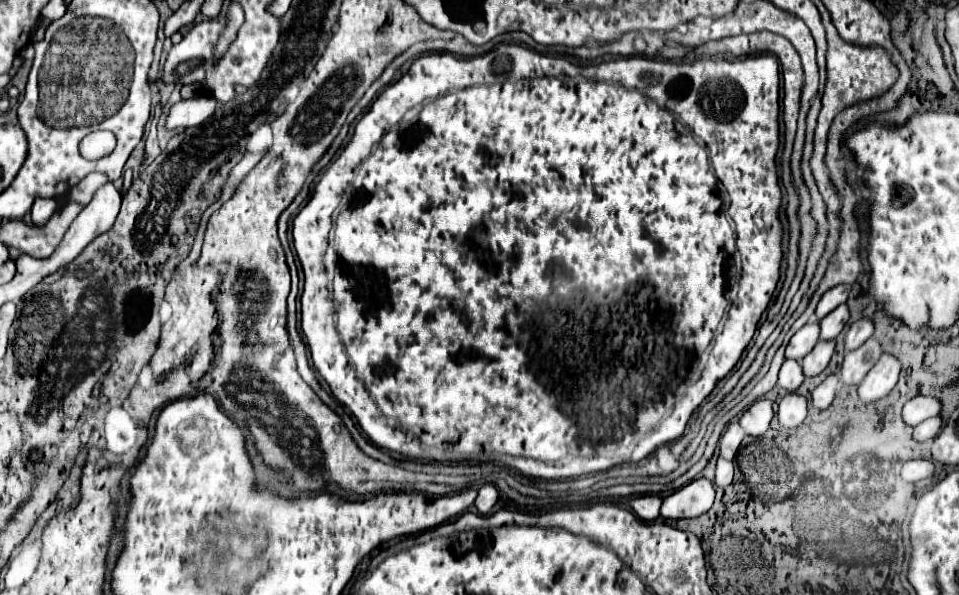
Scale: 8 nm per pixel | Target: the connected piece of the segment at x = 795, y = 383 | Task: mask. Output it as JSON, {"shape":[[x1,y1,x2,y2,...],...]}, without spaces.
{"shape":[[786,359,782,369,780,369,780,377,778,377,778,387,794,393,804,381,804,375,802,375,802,369,800,369,800,363,798,361,792,361,792,359]]}

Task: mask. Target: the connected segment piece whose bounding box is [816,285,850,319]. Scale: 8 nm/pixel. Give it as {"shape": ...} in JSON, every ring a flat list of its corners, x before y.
{"shape":[[836,285,836,287,828,289,828,291,822,295,822,299,820,299,818,307,816,307,818,319,824,319,824,317,826,317,830,311,834,311,840,303,846,303,848,295,850,295,850,285]]}

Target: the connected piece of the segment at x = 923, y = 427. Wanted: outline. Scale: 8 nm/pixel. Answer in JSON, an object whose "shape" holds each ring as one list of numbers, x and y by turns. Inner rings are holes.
{"shape":[[932,417,932,419,928,419,928,421,922,421,920,425,914,427,912,439,918,441,918,443,924,443,924,441,936,437,936,435,940,433,940,427,942,427,942,419,940,419,940,417]]}

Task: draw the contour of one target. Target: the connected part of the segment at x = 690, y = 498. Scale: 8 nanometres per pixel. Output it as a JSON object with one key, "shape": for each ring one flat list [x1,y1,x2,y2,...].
{"shape":[[700,477,682,489,674,491,672,495,664,497,660,515,664,519,688,519,688,517,700,517,706,513,714,503,714,485]]}

